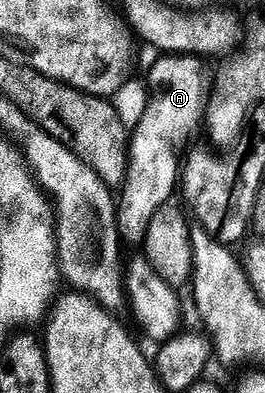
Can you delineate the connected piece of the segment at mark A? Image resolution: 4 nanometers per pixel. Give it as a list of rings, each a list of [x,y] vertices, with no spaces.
[[[189,54],[157,58],[148,75],[150,99],[128,143],[126,180],[117,204],[118,229],[127,245],[143,246],[152,216],[160,207],[169,204],[176,193],[182,163],[174,141],[201,128],[208,100],[208,83],[204,81],[203,60]]]

